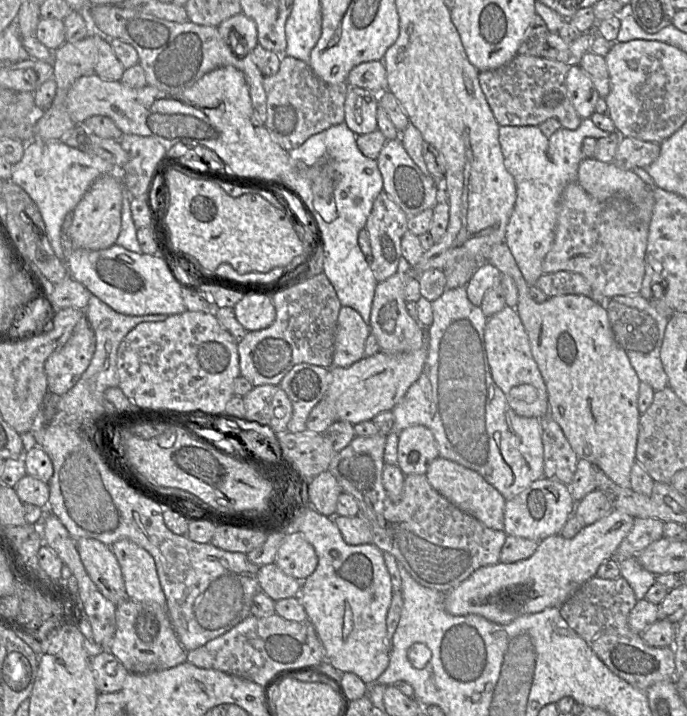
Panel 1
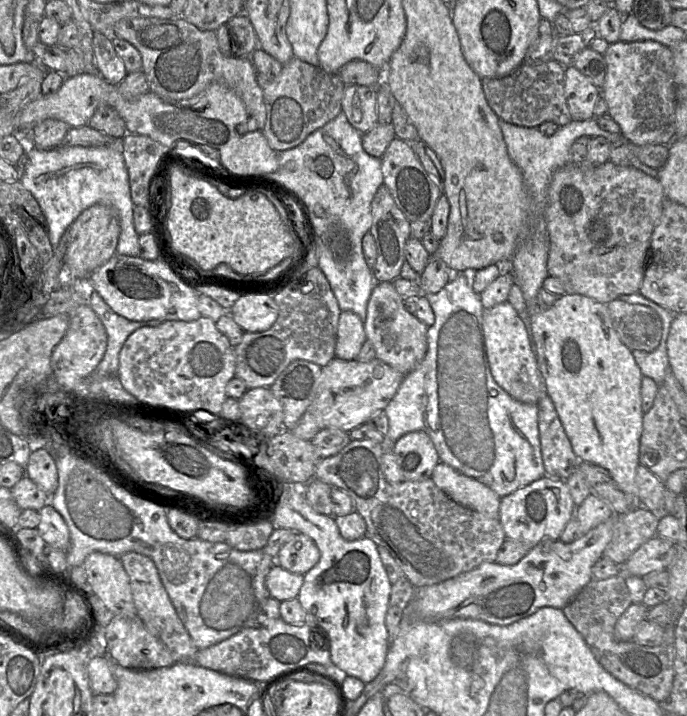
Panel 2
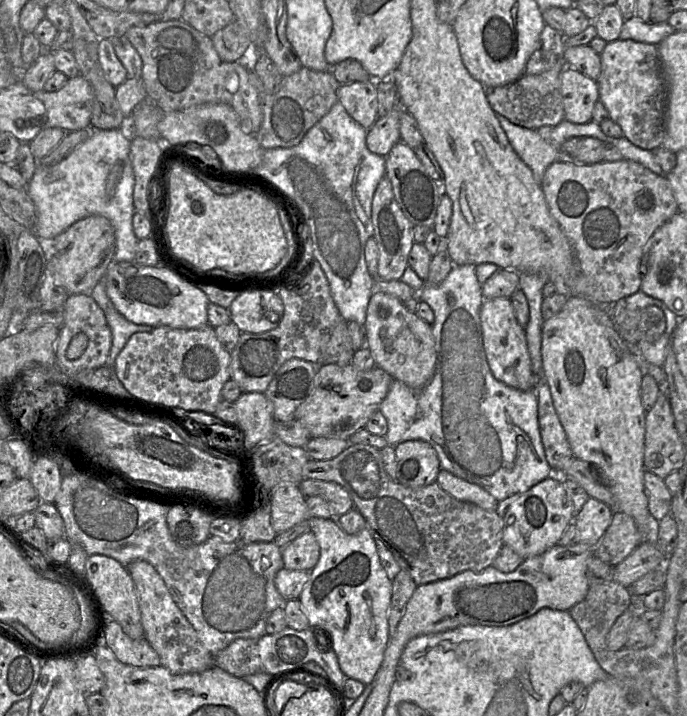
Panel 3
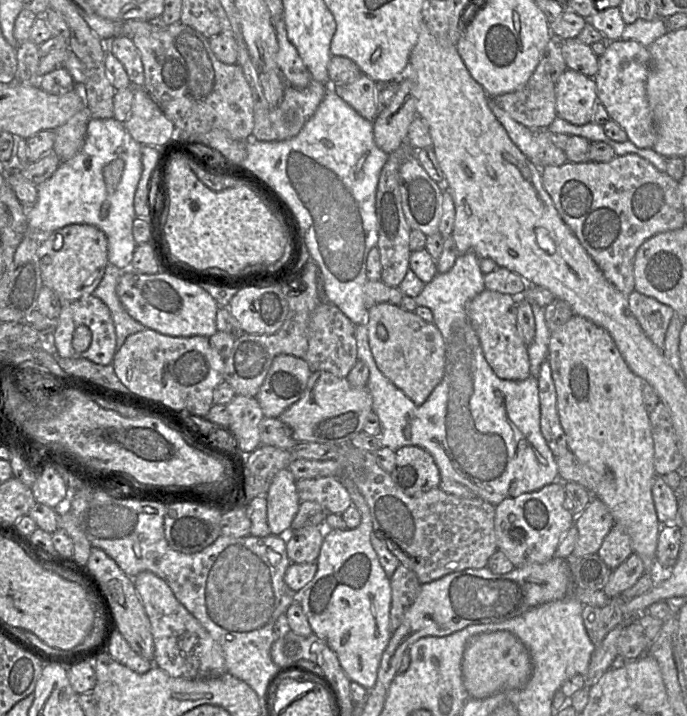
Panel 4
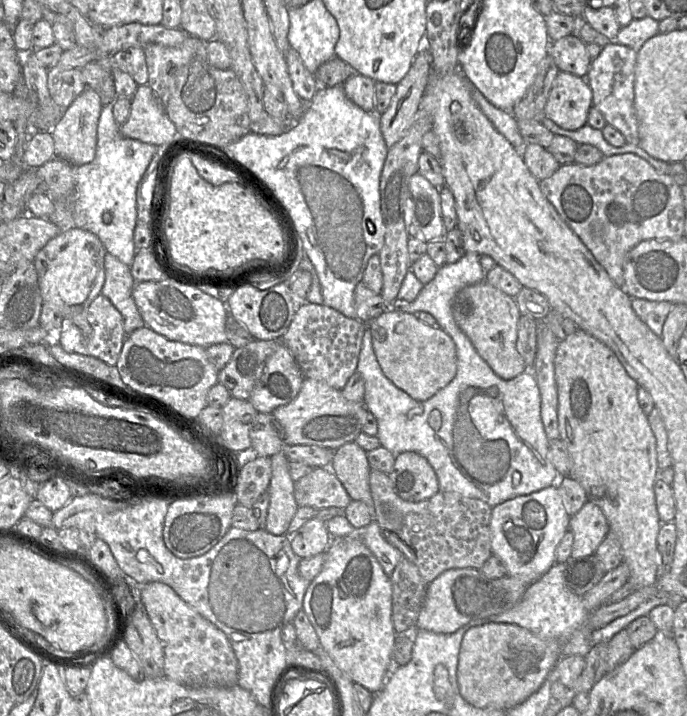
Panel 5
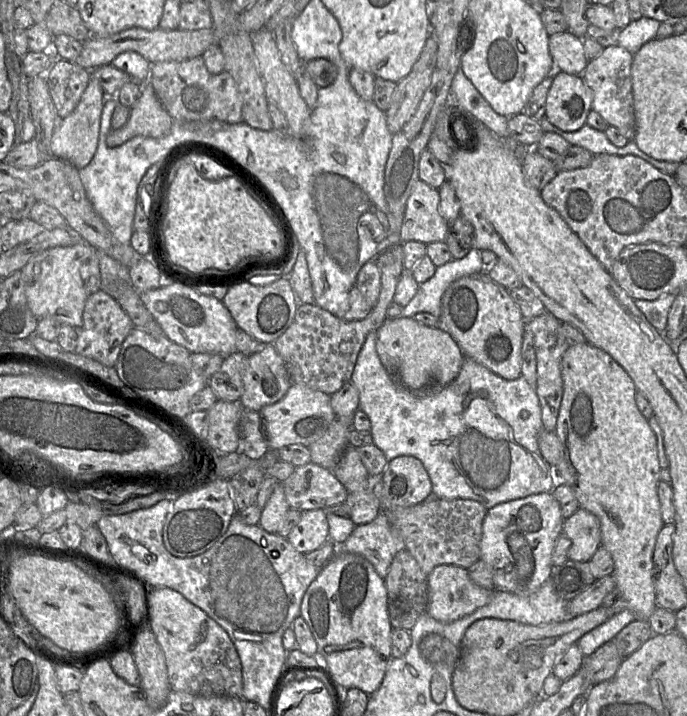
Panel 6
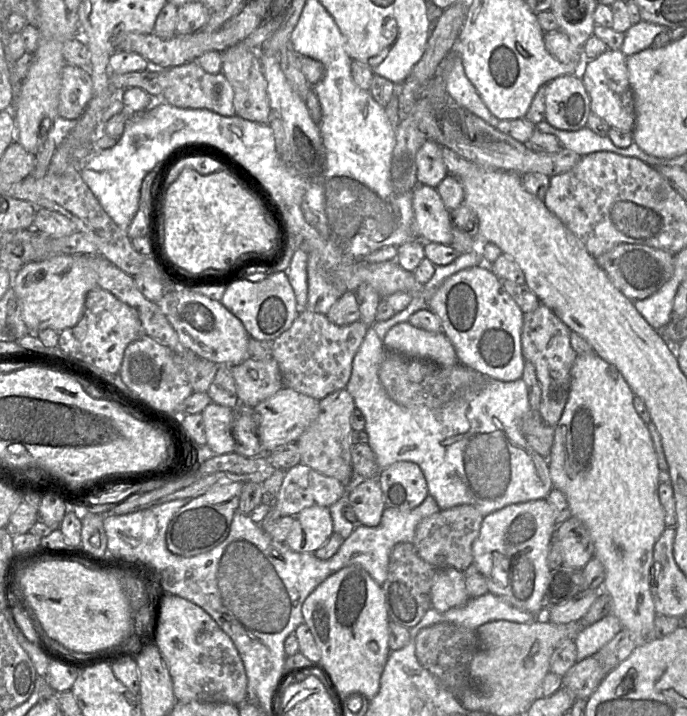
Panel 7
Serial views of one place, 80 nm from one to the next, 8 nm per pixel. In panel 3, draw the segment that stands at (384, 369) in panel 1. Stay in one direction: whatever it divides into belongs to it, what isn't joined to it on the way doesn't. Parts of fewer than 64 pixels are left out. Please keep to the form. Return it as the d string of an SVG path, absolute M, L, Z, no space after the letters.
M352 363L317 366L312 389L295 410L294 419L307 428L311 438L348 440L355 432L365 428L370 417L379 410L393 380L378 366L367 371L356 369Z

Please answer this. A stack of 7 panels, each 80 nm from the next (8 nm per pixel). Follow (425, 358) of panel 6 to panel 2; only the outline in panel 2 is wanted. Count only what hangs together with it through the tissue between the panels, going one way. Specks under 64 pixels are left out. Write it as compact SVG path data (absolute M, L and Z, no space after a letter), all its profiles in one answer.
M379 282L375 285L367 304L364 330L366 340L372 343L377 359L402 374L409 374L426 356L428 328L425 323L405 309L404 301L392 282Z

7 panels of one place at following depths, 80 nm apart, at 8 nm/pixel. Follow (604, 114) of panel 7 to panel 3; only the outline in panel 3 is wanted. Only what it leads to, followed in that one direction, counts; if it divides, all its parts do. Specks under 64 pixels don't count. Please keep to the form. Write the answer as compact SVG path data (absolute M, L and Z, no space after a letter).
M617 39L608 42L600 54L601 73L597 80L599 100L623 131L623 136L641 149L653 150L662 146L665 138L666 87L657 45L637 42L632 39Z

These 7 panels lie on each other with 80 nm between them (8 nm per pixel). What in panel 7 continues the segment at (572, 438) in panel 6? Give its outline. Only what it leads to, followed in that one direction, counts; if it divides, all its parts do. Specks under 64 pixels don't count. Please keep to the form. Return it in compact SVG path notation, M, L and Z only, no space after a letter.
M596 353L578 355L571 368L571 384L567 403L562 416L554 427L554 443L548 460L550 478L553 488L560 490L566 497L572 517L580 519L587 527L594 544L594 557L596 557L605 568L605 580L602 591L611 597L611 614L616 616L622 624L622 629L627 629L636 647L642 646L654 640L656 610L651 589L651 571L653 564L653 551L656 541L666 528L664 508L660 503L658 486L660 484L657 454L648 429L648 425L637 413L634 406L634 396L629 384L620 371L609 362L605 361Z

